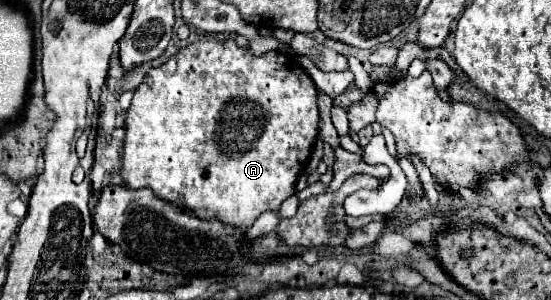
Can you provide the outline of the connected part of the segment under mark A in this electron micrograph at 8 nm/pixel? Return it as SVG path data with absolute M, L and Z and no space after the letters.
M233 39L229 41L195 41L187 45L185 49L177 51L173 57L169 57L167 63L149 69L149 73L143 77L143 83L135 89L131 107L127 109L125 119L125 139L123 139L123 155L121 155L121 169L119 175L129 189L151 189L155 197L177 205L183 211L195 213L199 219L205 221L219 221L231 227L241 229L243 233L253 225L253 221L265 213L265 211L277 211L279 205L295 193L295 181L297 175L307 161L311 147L317 139L317 121L319 121L319 105L317 105L317 87L307 75L307 71L297 63L297 59L269 51L261 57L251 57L245 47L237 47Z

